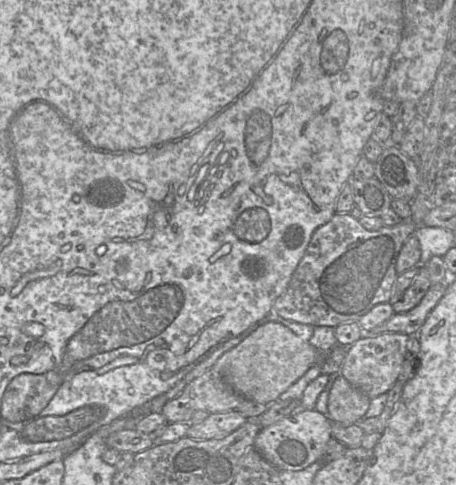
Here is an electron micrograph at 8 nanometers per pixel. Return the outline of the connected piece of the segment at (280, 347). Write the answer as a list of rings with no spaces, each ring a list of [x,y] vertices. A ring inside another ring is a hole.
[[[268,322],[224,353],[211,368],[245,399],[270,405],[312,365],[323,363],[325,357],[326,353],[320,353],[288,327]]]

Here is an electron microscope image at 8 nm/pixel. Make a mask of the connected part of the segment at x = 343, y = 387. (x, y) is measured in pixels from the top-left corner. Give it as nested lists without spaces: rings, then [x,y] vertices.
[[[342,375],[333,382],[328,395],[327,417],[332,422],[351,425],[358,422],[367,412],[370,398]]]

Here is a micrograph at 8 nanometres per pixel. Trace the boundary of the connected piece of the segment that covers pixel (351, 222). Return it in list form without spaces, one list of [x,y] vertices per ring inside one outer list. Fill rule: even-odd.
[[[350,213],[334,214],[328,223],[314,231],[286,291],[275,300],[272,311],[284,319],[314,327],[335,328],[342,323],[358,322],[374,306],[391,300],[398,277],[396,263],[400,250],[407,239],[414,235],[416,228],[413,219],[406,218],[394,226],[383,225],[378,230],[367,230]]]

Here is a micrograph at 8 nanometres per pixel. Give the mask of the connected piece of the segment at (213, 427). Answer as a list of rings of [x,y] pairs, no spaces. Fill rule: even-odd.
[[[237,410],[210,413],[202,422],[190,425],[186,436],[195,440],[220,439],[246,421],[247,419]]]

